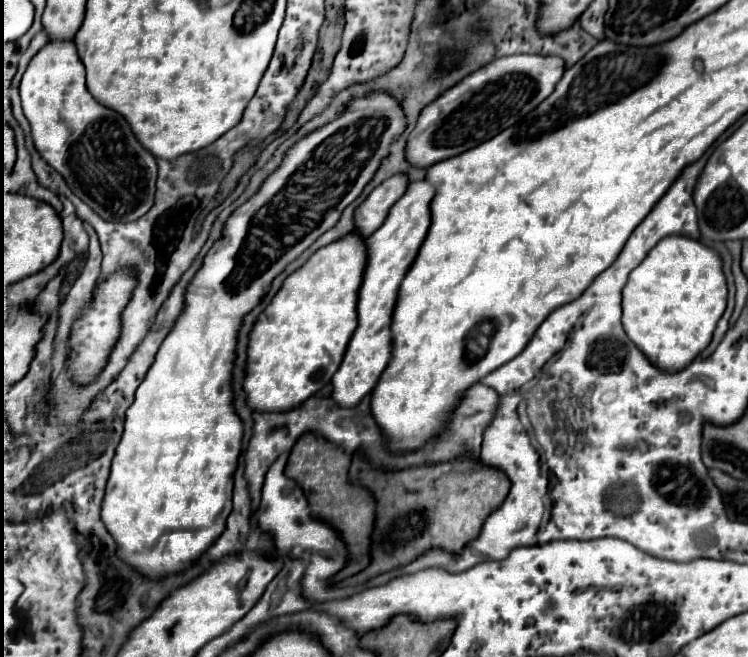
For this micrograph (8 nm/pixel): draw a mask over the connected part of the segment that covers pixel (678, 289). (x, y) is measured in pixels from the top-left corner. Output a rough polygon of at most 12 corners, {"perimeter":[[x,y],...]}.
{"perimeter":[[660,240],[622,290],[628,338],[684,370],[726,310],[720,256]]}

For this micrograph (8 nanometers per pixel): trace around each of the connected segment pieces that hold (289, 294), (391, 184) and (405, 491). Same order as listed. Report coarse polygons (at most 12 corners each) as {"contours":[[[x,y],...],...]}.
{"contours":[[[364,238],[314,252],[248,336],[250,410],[332,380],[358,324]],[[404,176],[376,186],[354,212],[354,230],[368,238],[404,194]],[[480,460],[384,474],[362,578],[458,556],[510,490]]]}

